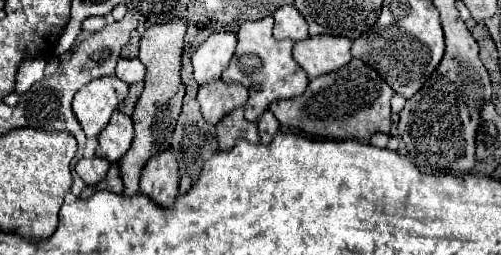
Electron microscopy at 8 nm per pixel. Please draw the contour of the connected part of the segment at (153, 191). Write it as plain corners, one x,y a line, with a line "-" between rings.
165,149
149,159
141,173
139,191
153,197
163,207
173,205
179,193
179,163
173,149

